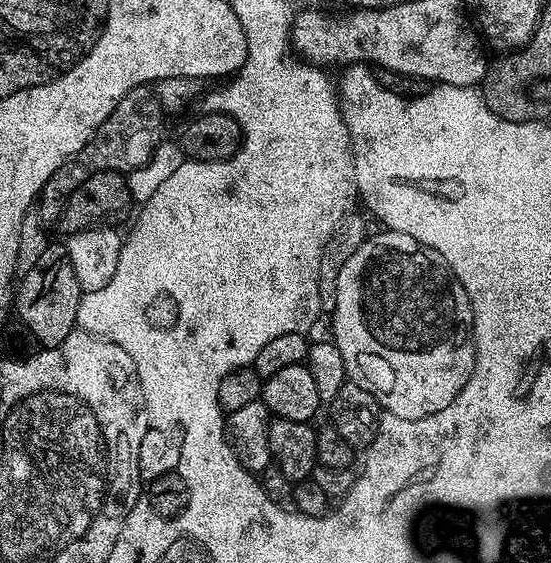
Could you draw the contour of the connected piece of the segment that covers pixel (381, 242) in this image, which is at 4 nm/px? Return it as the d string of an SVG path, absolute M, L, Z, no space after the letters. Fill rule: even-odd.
M379 229L341 265L335 307L329 313L330 338L345 361L347 379L365 389L388 415L420 419L441 413L465 389L475 364L475 326L471 302L437 252L400 231Z

